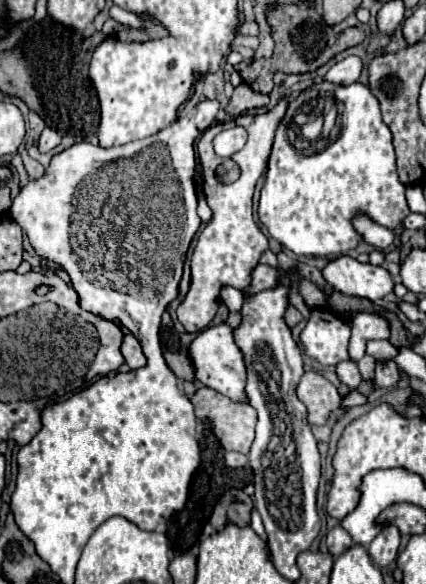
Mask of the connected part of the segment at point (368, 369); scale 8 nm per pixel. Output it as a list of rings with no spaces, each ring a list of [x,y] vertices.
[[[364,355],[360,361],[356,361],[360,375],[364,381],[372,381],[374,379],[374,367],[376,367],[376,359],[372,355]]]

